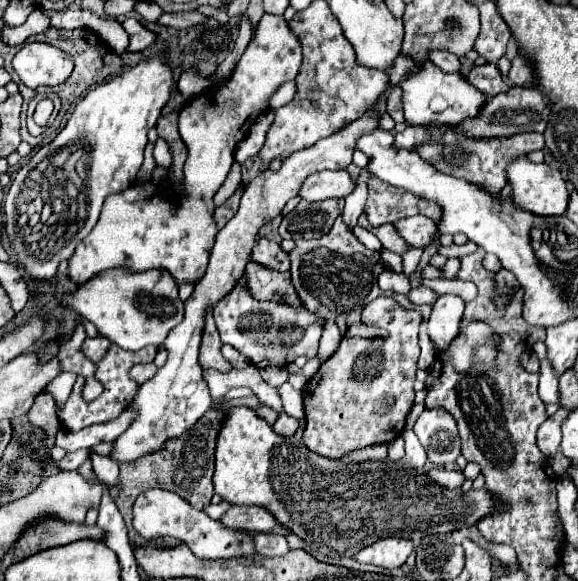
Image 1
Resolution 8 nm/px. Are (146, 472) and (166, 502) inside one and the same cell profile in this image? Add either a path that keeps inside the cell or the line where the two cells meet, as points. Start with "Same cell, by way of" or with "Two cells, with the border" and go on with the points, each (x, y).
Two cells, with the border (159, 538), (145, 539), (133, 527), (132, 510), (137, 497), (141, 493), (156, 488), (166, 489), (173, 493), (178, 493), (195, 509), (203, 510)

